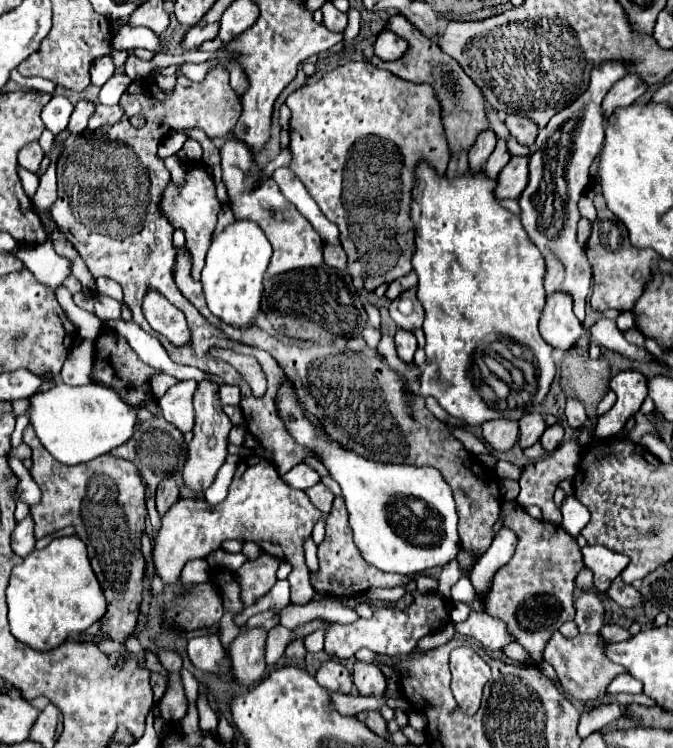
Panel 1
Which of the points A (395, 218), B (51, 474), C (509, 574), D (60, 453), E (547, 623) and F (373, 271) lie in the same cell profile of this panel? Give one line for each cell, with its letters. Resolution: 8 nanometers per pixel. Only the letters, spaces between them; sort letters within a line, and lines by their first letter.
A F
B
C E
D

